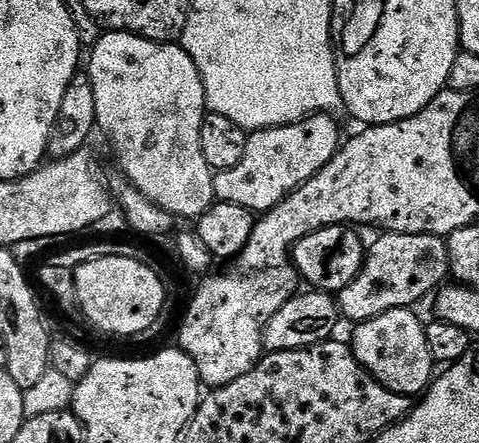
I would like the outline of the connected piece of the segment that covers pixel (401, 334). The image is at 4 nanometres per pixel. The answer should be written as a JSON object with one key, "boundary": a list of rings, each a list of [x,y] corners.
{"boundary":[[[400,307],[379,313],[379,317],[356,324],[352,328],[351,338],[353,356],[359,365],[363,365],[363,369],[367,369],[367,373],[371,373],[379,385],[391,389],[391,393],[410,397],[420,396],[435,378],[431,349],[427,349],[425,323],[415,312],[408,307]]]}

